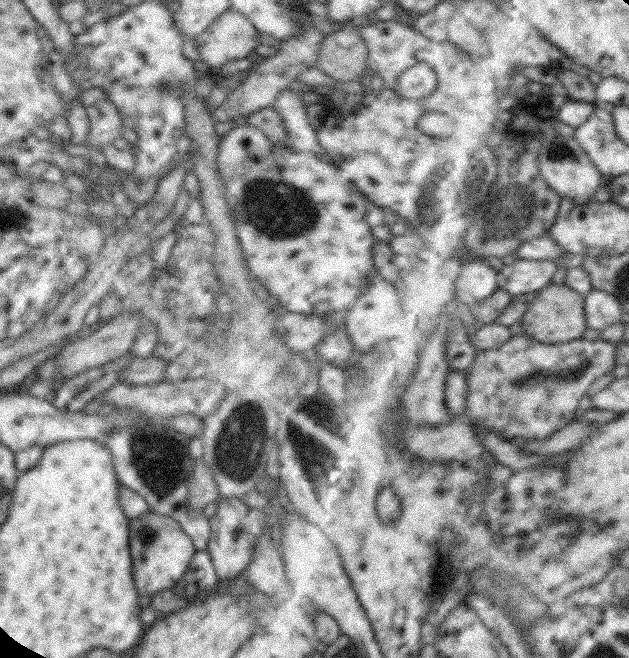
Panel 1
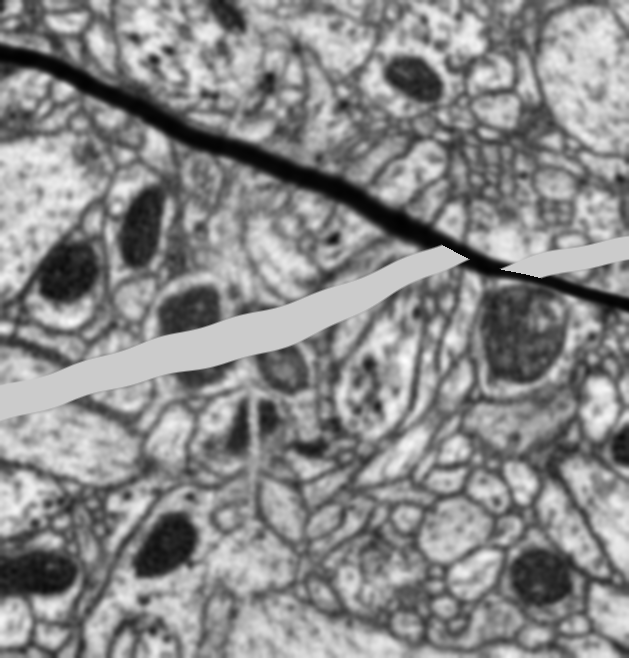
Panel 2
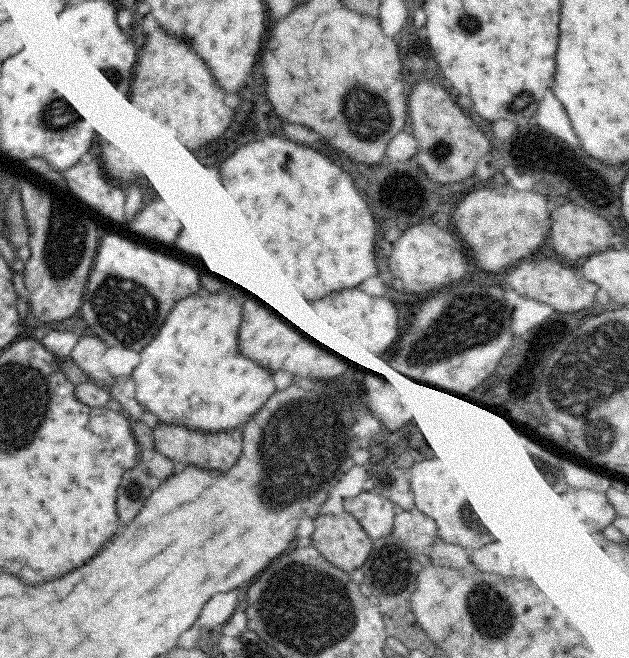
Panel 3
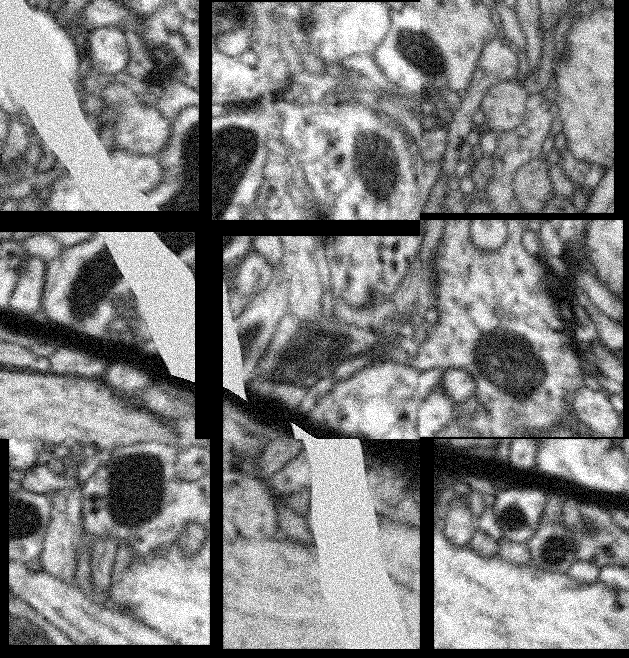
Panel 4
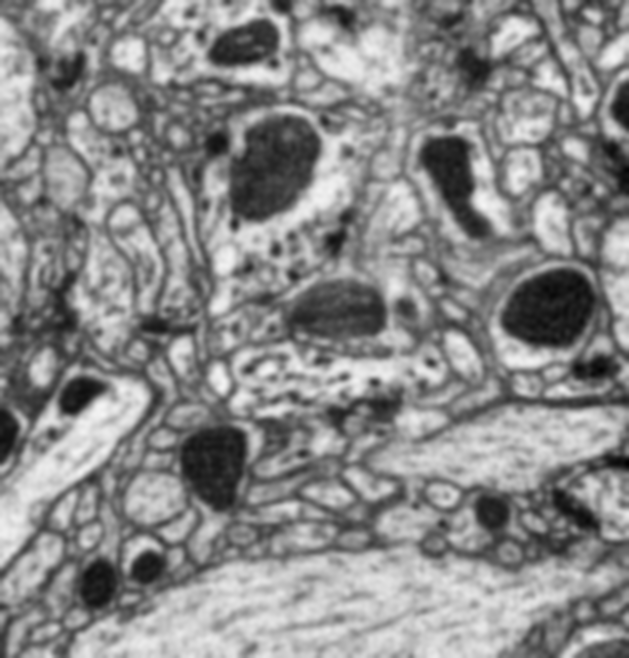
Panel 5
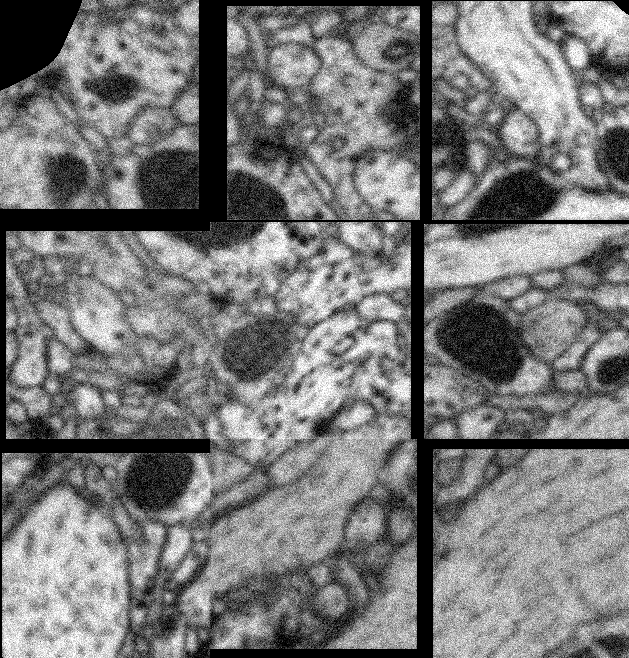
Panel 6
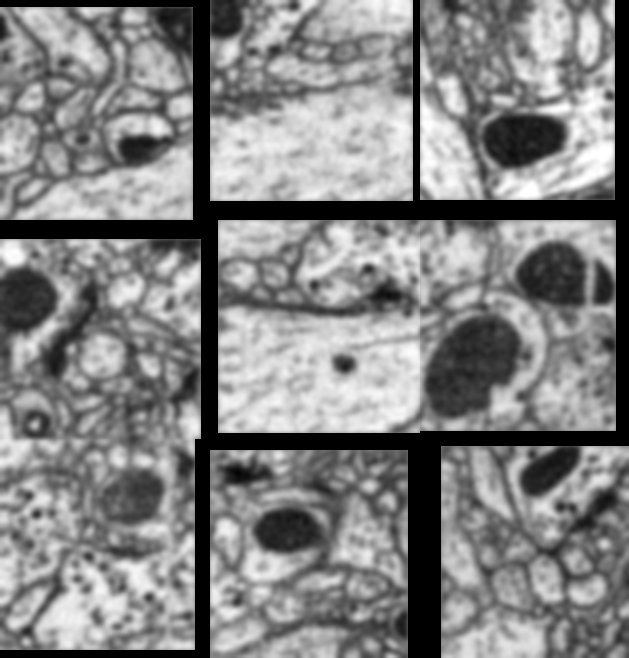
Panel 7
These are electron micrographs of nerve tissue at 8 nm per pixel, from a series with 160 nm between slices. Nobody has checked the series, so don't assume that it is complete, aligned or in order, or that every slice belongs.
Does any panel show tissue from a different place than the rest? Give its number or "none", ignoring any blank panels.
3

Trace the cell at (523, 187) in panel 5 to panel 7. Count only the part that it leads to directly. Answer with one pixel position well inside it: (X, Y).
(548, 578)

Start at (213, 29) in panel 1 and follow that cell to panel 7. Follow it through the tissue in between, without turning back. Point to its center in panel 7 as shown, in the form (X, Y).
(101, 355)

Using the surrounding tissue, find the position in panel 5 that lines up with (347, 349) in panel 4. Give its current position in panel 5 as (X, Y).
(295, 318)

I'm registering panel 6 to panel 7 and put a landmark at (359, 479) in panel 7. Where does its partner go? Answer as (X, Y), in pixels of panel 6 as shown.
(92, 466)

